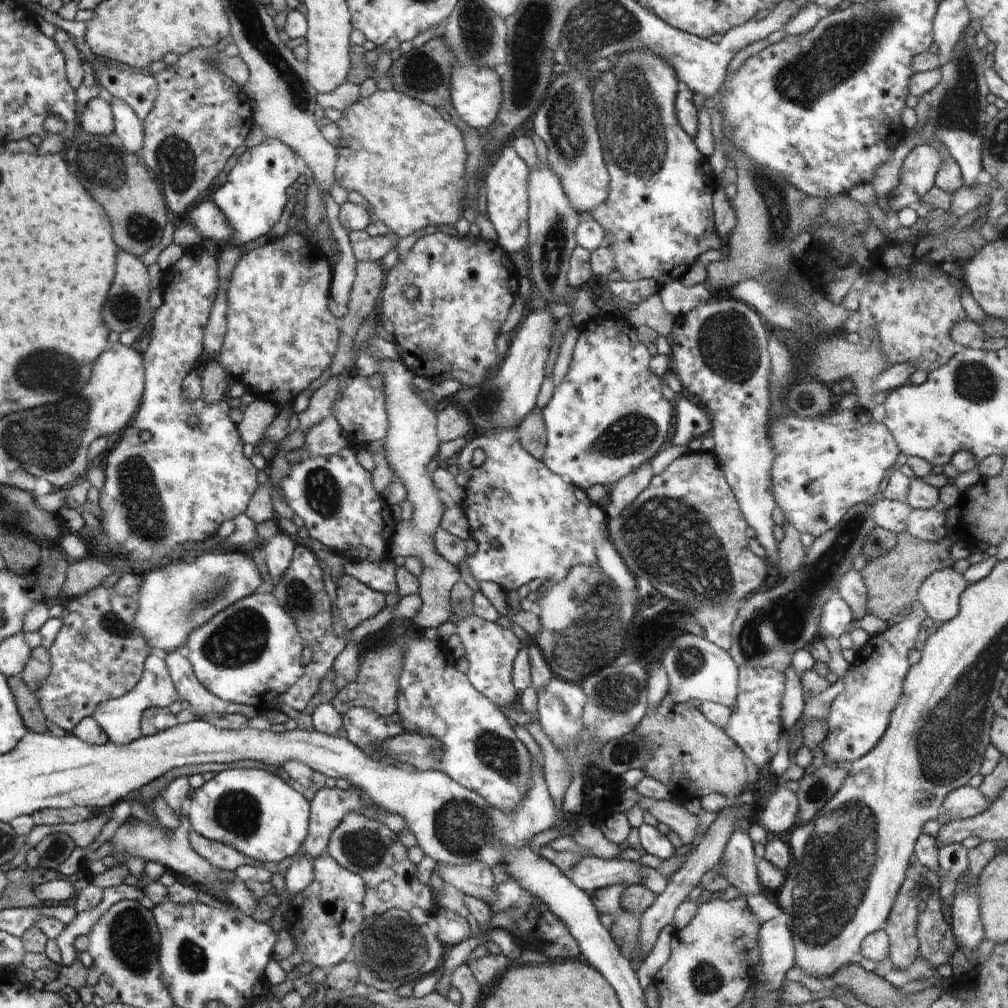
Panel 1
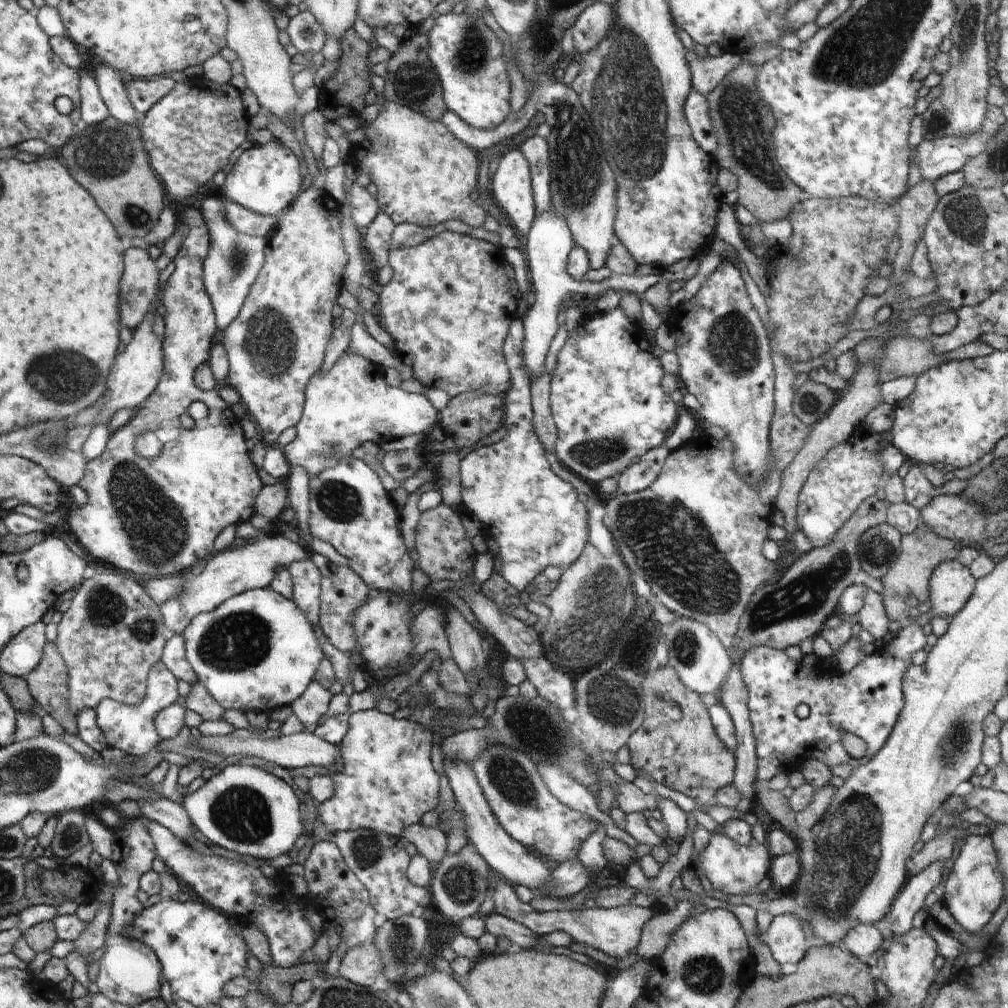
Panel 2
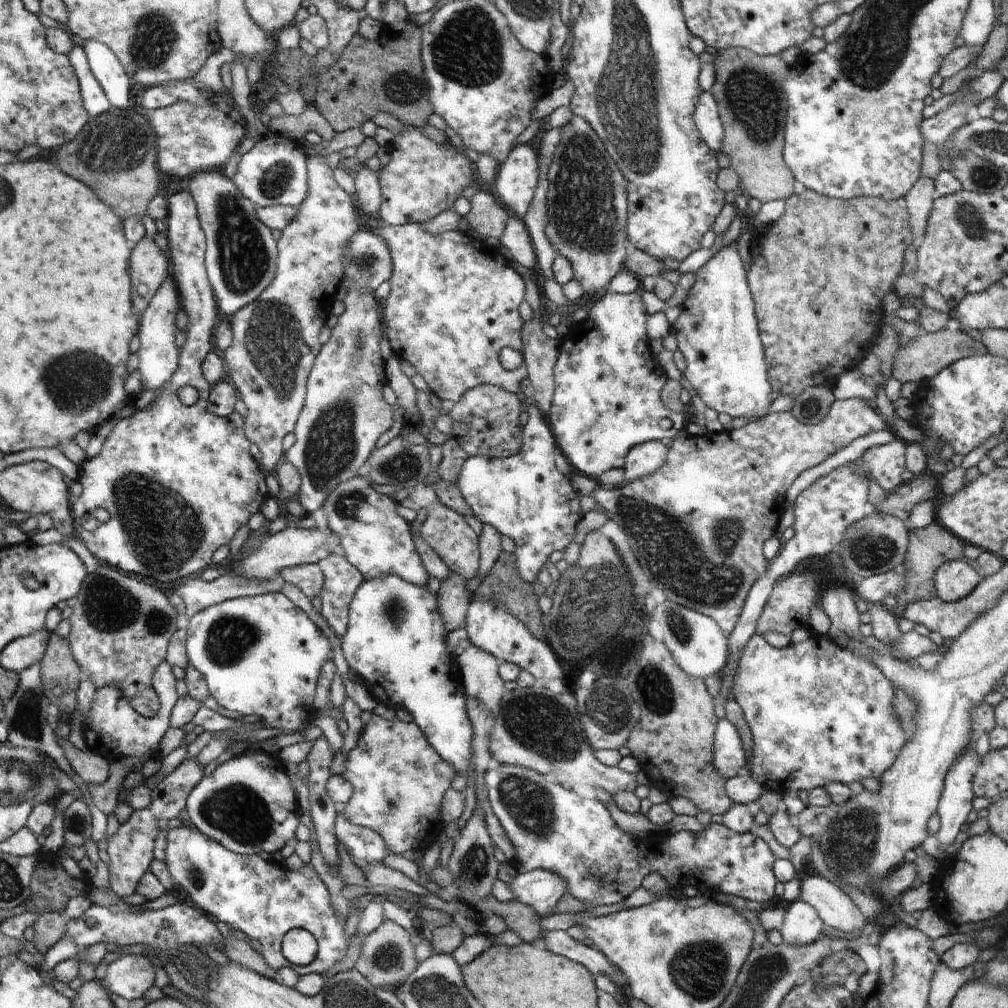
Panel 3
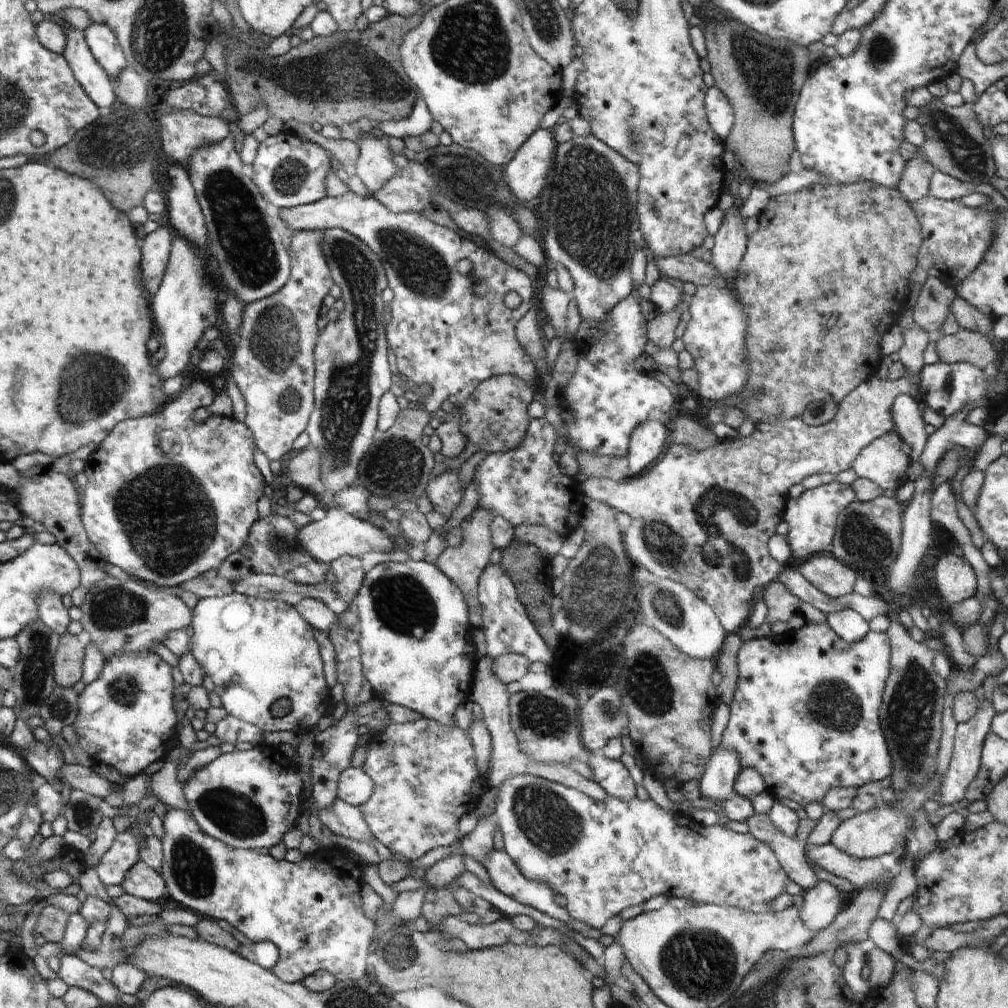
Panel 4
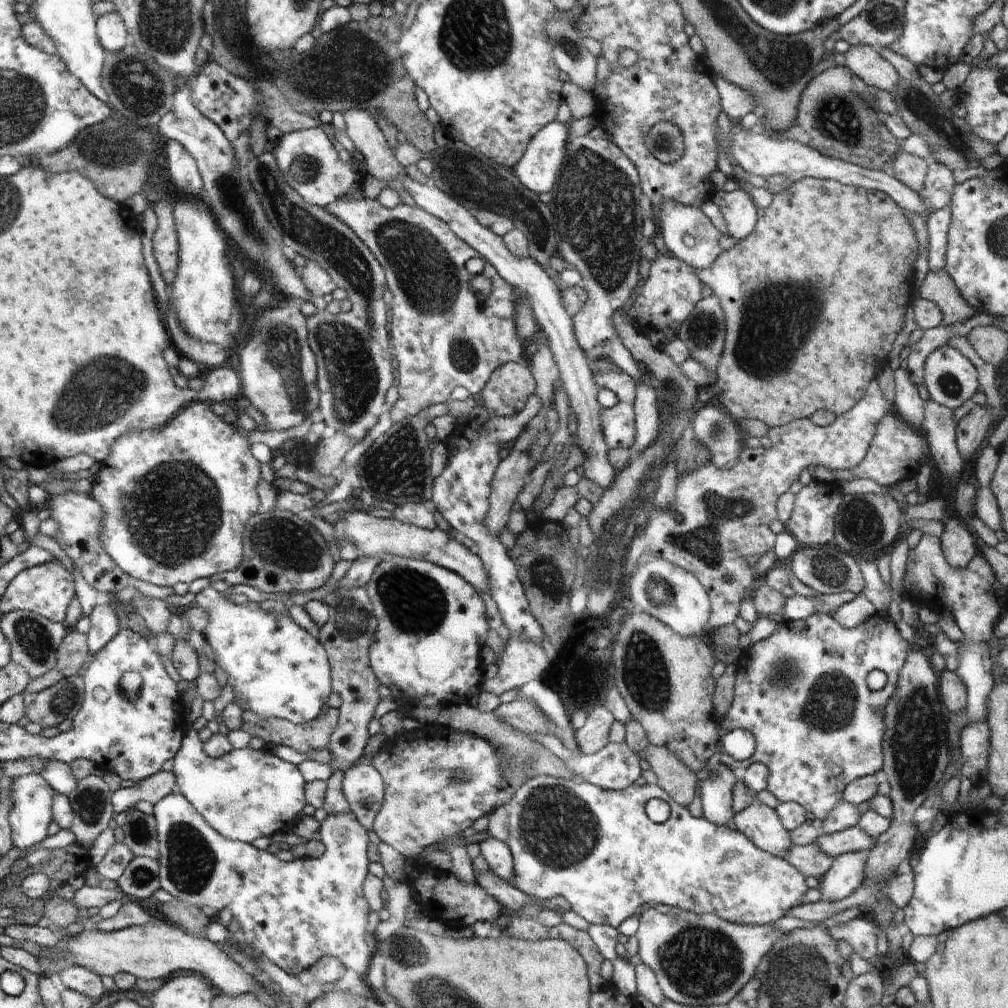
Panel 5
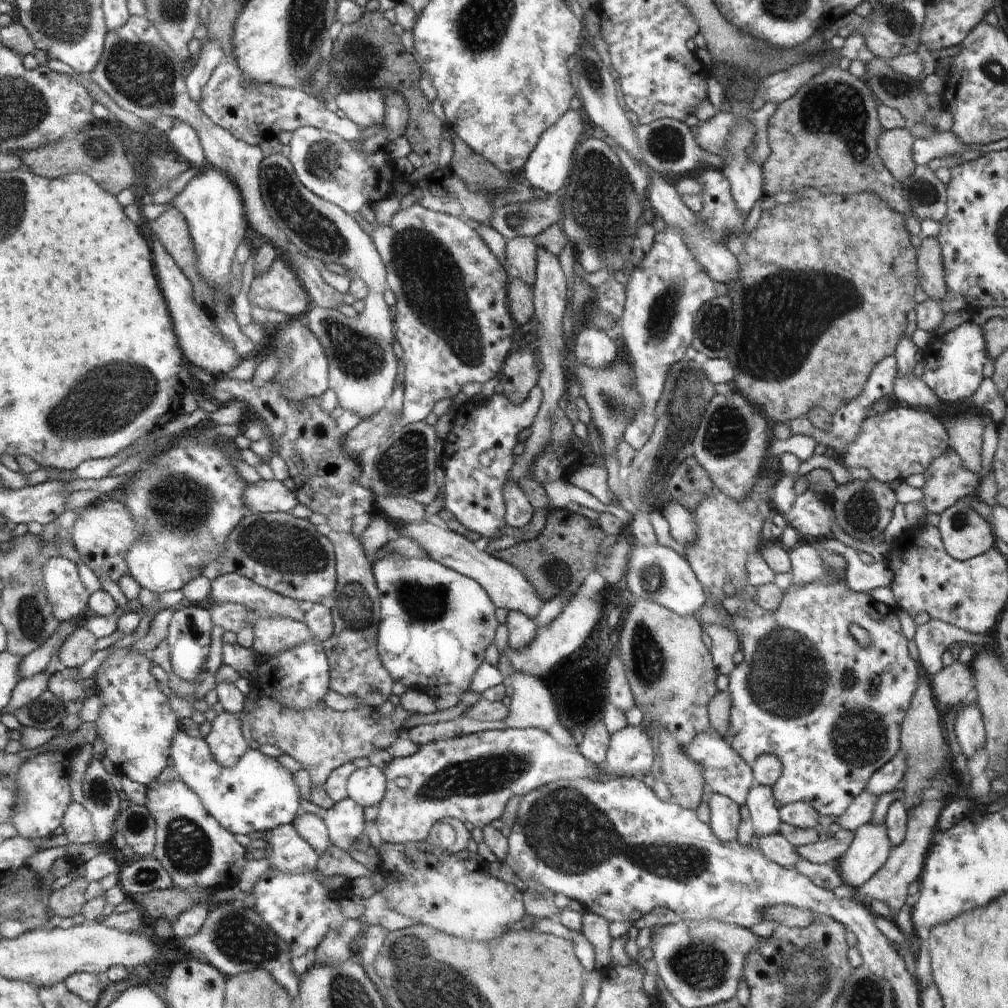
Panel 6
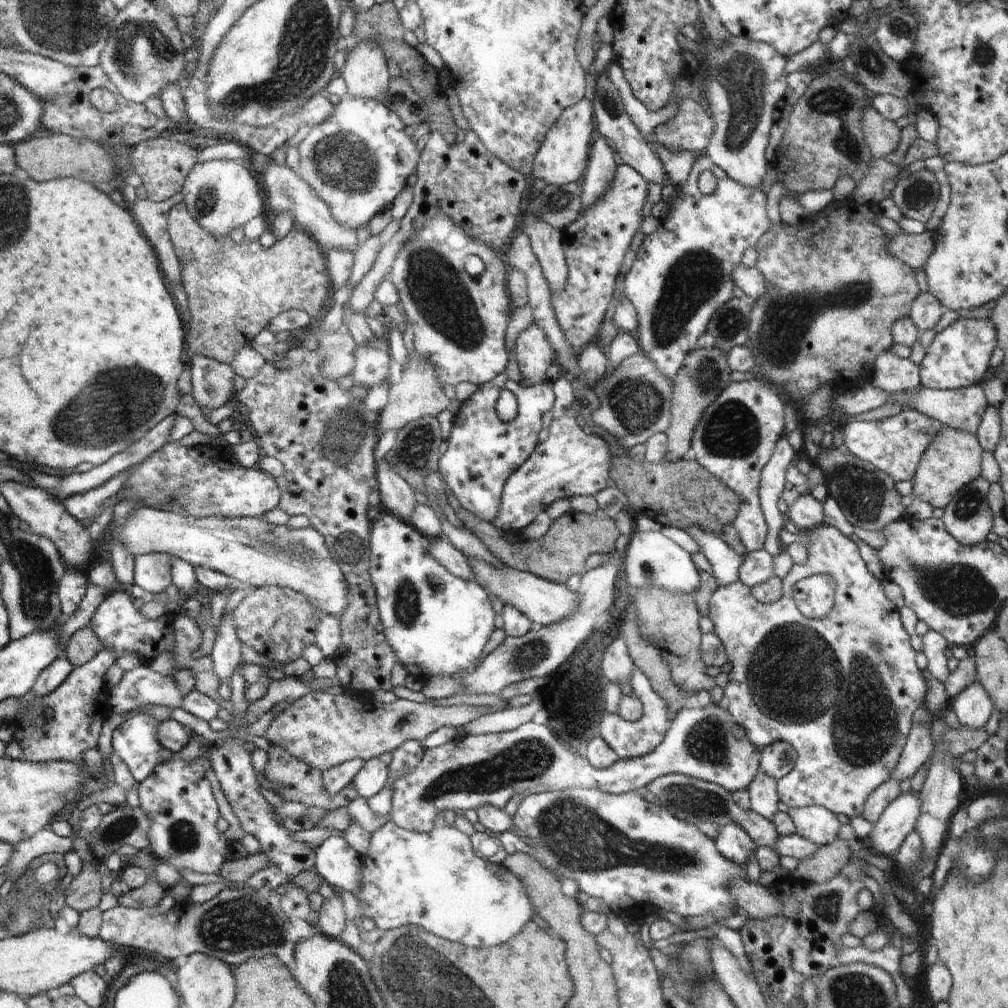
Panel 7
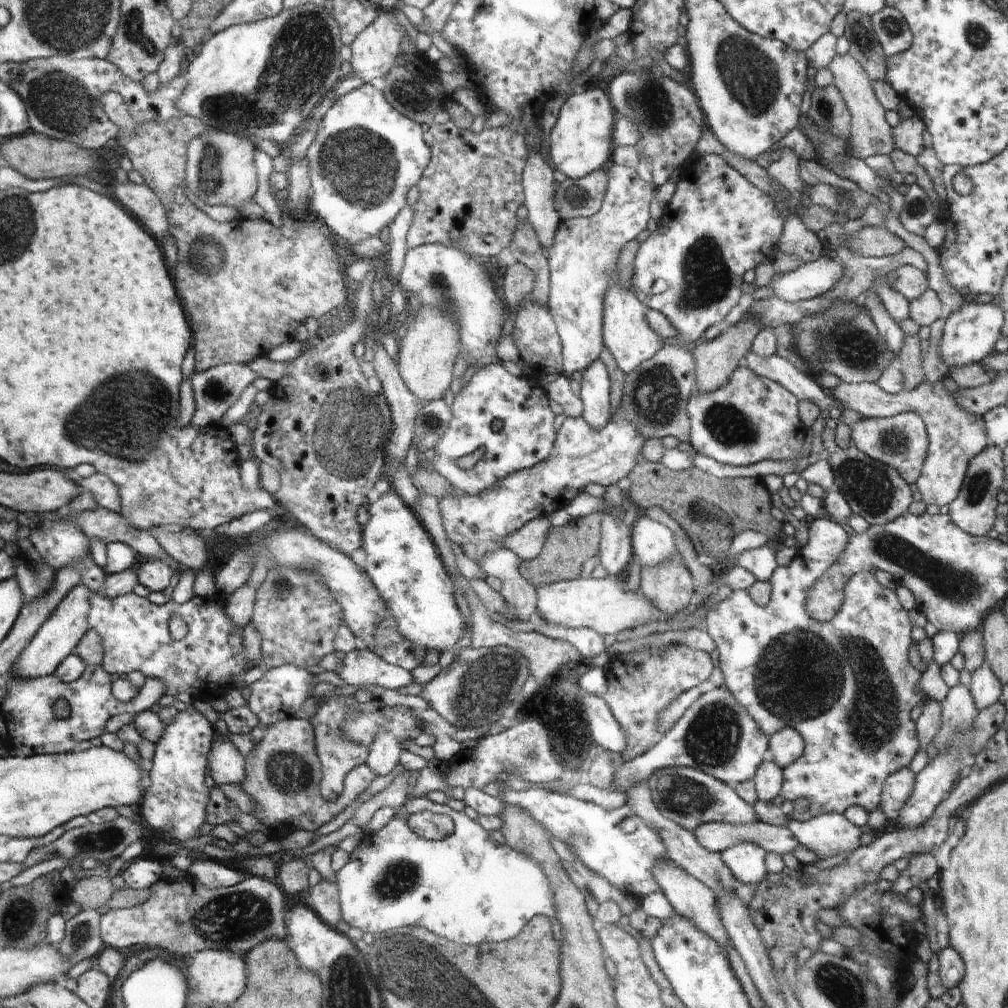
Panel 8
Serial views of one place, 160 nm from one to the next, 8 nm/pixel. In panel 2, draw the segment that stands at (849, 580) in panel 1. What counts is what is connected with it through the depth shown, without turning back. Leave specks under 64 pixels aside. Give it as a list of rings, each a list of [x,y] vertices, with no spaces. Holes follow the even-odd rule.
[[[867,590],[864,606],[857,612],[857,622],[866,639],[881,639],[889,632],[889,618],[883,605],[883,598],[877,592]]]

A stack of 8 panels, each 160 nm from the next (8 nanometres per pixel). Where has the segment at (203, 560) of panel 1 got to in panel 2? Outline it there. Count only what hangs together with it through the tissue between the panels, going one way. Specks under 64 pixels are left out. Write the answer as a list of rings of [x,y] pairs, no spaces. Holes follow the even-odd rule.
[[[282,534],[266,535],[263,540],[252,541],[241,548],[216,552],[214,558],[204,562],[201,574],[192,576],[185,583],[185,590],[177,599],[160,605],[166,626],[175,633],[183,634],[197,614],[217,609],[229,598],[252,589],[265,589],[282,569],[288,569],[294,561],[310,558],[312,552],[303,542],[294,542]]]

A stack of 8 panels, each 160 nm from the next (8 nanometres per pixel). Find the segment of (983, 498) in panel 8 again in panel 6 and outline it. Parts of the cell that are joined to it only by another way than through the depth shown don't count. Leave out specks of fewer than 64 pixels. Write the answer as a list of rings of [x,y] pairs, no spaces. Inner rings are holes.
[[[963,499],[940,513],[937,527],[946,552],[959,561],[986,552],[996,539],[990,524]]]

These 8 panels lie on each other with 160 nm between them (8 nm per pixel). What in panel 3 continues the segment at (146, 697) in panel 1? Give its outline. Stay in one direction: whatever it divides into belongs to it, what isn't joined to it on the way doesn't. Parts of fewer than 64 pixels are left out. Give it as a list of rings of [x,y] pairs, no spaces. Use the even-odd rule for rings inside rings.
[[[166,661],[161,662],[157,666],[153,673],[152,685],[158,692],[159,702],[161,706],[154,716],[146,717],[141,715],[137,709],[132,705],[130,701],[121,691],[121,687],[118,685],[104,685],[96,689],[93,703],[91,706],[91,713],[88,713],[87,721],[84,722],[84,737],[90,750],[96,754],[109,753],[109,756],[104,758],[108,760],[114,760],[114,755],[118,754],[116,758],[122,757],[144,757],[159,758],[163,756],[159,750],[162,750],[162,742],[166,742],[166,734],[170,734],[170,719],[173,717],[174,705],[178,702],[178,674],[174,674],[174,666],[170,666]]]

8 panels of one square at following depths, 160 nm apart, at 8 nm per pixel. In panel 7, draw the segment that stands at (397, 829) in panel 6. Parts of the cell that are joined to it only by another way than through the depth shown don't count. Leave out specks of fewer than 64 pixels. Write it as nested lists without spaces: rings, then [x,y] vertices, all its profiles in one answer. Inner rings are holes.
[[[711,702],[709,705],[705,707],[697,707],[697,708],[686,708],[683,707],[680,709],[672,718],[672,722],[670,728],[666,731],[662,742],[654,749],[651,753],[645,754],[641,757],[631,758],[631,759],[618,759],[612,766],[609,766],[607,769],[596,769],[586,758],[582,758],[578,752],[576,752],[573,748],[570,748],[565,742],[562,742],[562,739],[559,739],[556,734],[552,734],[553,729],[549,728],[546,725],[539,725],[534,723],[534,721],[528,721],[515,728],[511,731],[506,731],[498,734],[487,734],[487,735],[466,735],[459,738],[455,738],[441,746],[433,747],[429,749],[425,749],[422,751],[423,759],[410,772],[410,774],[404,776],[396,781],[394,784],[393,797],[392,797],[392,808],[389,812],[389,817],[396,826],[412,829],[418,832],[421,832],[421,825],[426,824],[427,822],[433,822],[440,814],[444,812],[450,812],[455,810],[466,810],[466,808],[470,808],[470,810],[476,810],[480,808],[480,806],[485,804],[491,804],[497,806],[498,808],[504,808],[504,804],[514,796],[514,794],[518,794],[524,790],[530,791],[539,791],[544,790],[545,786],[548,788],[574,788],[574,787],[586,787],[587,789],[598,789],[599,791],[604,791],[606,793],[621,795],[622,793],[631,793],[632,791],[641,789],[642,787],[647,787],[650,782],[652,782],[655,778],[670,774],[683,774],[689,777],[694,777],[697,779],[702,779],[703,781],[708,781],[709,783],[714,783],[720,786],[723,786],[727,791],[731,793],[736,792],[737,790],[746,789],[747,786],[752,782],[752,779],[756,776],[756,773],[760,772],[759,762],[761,759],[761,749],[756,745],[753,745],[749,738],[743,733],[742,736],[734,735],[734,730],[736,730],[737,723],[731,717],[731,714],[728,712],[727,708],[723,708],[720,704],[715,704]]]

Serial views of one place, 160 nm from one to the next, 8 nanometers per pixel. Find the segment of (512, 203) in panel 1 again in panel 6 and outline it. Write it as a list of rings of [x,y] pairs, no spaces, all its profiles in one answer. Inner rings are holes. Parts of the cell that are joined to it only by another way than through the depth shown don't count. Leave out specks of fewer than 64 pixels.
[[[576,107],[571,108],[566,113],[566,118],[562,118],[562,122],[558,122],[558,126],[554,126],[554,130],[546,129],[546,134],[541,134],[542,142],[537,142],[538,150],[533,150],[534,158],[530,158],[530,162],[526,161],[520,178],[524,179],[533,188],[544,190],[548,195],[558,192],[564,186],[566,178],[568,178],[570,164],[572,164],[572,154],[577,150],[582,130],[584,130],[582,116],[576,112]]]

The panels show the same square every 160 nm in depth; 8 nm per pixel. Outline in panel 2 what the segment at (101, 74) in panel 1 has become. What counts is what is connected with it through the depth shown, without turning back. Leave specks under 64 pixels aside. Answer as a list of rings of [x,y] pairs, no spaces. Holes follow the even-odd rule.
[[[169,76],[137,79],[126,84],[130,102],[139,117],[143,117],[163,96],[172,92],[176,82]]]

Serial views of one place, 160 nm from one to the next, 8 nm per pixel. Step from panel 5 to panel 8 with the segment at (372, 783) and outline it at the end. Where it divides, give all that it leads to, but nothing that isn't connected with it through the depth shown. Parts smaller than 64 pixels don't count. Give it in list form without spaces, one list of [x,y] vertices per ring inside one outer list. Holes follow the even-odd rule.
[[[380,729],[368,746],[365,763],[377,776],[386,776],[399,764],[400,754],[405,750],[402,743],[388,729]]]

